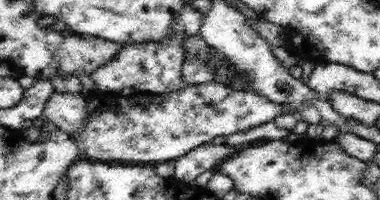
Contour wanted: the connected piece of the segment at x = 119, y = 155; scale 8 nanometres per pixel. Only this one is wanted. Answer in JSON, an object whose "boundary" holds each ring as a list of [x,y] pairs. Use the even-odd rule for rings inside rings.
{"boundary":[[[222,80],[190,85],[176,94],[152,94],[136,91],[127,96],[120,91],[100,91],[98,88],[89,94],[82,94],[85,100],[85,115],[81,125],[69,135],[76,141],[79,154],[83,158],[100,162],[174,162],[195,146],[211,141],[218,135],[229,135],[239,130],[274,120],[278,111],[290,109],[283,104],[266,100],[253,89],[250,92],[234,90]]]}

